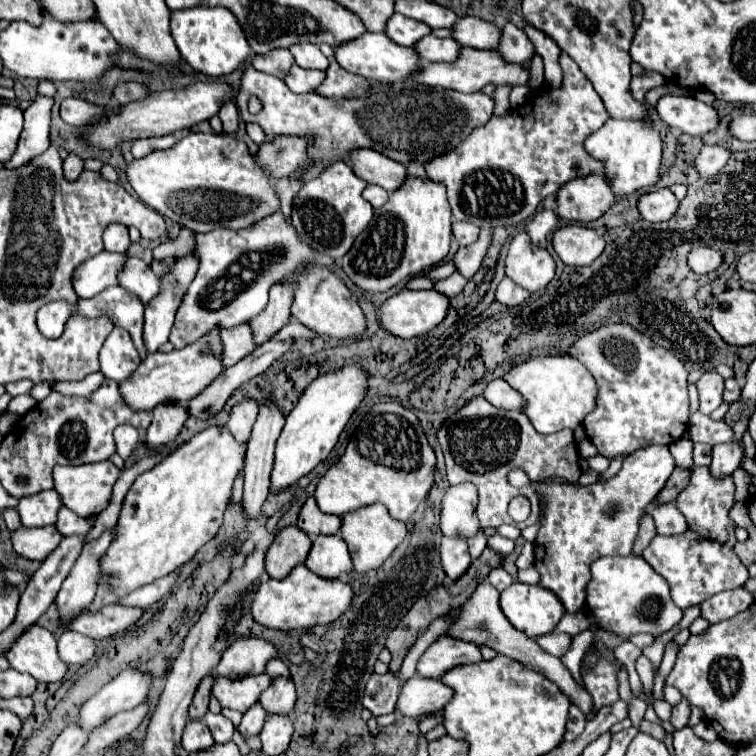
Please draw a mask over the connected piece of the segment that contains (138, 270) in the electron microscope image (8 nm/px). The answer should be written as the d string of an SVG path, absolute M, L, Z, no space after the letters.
M139 258L125 260L117 282L127 292L135 294L143 304L147 304L161 290L161 278Z

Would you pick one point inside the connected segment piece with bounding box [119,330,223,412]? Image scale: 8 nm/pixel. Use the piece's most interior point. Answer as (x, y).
(172, 378)

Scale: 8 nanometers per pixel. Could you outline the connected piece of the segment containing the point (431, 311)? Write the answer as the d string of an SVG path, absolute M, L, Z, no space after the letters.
M401 290L399 294L387 298L377 310L377 322L381 330L399 338L415 338L427 334L433 326L437 326L447 316L449 298L435 290Z

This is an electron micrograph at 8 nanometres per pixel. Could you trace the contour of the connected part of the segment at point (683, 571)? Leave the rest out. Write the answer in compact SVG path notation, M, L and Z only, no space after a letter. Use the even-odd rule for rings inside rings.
M693 468L691 484L675 500L677 508L687 518L687 530L681 536L655 536L649 548L643 552L643 558L649 562L649 566L669 582L671 598L681 610L701 604L709 596L715 596L723 590L739 588L749 578L747 568L733 552L737 542L737 524L729 518L729 510L735 504L733 494L735 484L731 476L715 480L709 474L709 468Z

